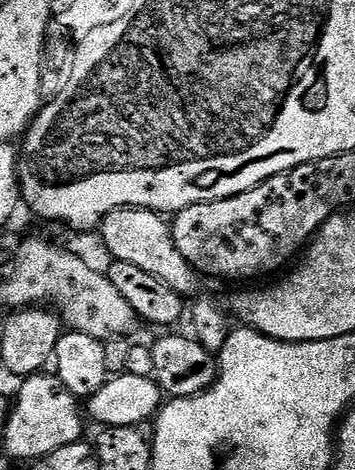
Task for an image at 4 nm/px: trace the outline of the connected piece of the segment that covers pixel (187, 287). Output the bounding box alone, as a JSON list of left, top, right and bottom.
[99,207,201,298]

